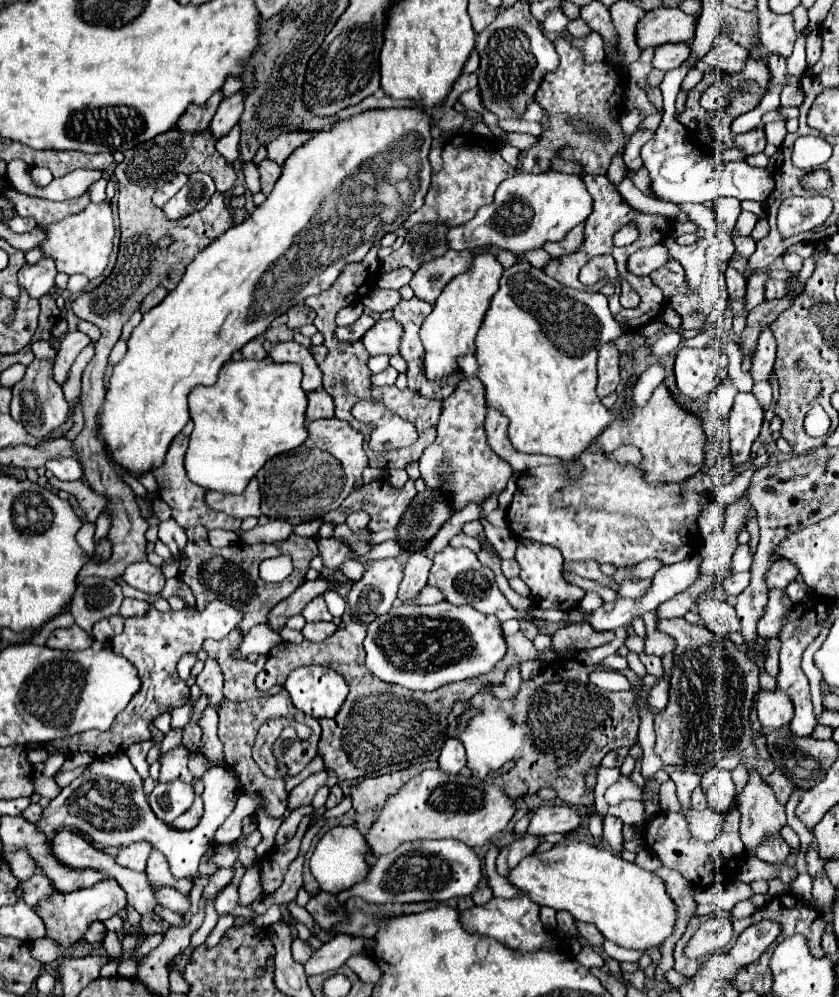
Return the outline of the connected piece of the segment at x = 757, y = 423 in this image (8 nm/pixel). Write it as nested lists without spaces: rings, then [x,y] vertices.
[[[738,392],[730,410],[730,454],[738,474],[746,468],[746,462],[750,462],[752,458],[750,448],[760,434],[762,420],[764,412],[754,394]]]

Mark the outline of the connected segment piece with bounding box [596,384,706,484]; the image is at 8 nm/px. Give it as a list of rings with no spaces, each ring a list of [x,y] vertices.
[[[660,384],[652,398],[648,400],[644,410],[636,410],[628,420],[616,422],[608,426],[600,436],[596,446],[606,454],[612,456],[612,452],[620,446],[636,446],[642,452],[642,462],[636,466],[642,470],[644,480],[648,484],[674,484],[682,482],[694,474],[698,474],[704,466],[704,444],[706,436],[700,426],[700,420],[686,410],[682,410],[670,396],[664,384]]]

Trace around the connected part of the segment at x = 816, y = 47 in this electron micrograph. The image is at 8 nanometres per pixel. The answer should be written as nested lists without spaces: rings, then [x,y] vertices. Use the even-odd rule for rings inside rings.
[[[818,31],[810,32],[808,42],[806,42],[806,62],[808,68],[812,68],[816,64],[816,60],[820,59],[822,48],[822,38]]]

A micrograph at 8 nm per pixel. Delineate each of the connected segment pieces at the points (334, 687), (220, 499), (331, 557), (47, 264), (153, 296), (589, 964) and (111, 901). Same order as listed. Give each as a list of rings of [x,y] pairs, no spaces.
[[[324,666],[296,668],[284,682],[294,706],[314,718],[332,718],[340,712],[346,696],[346,680]]]
[[[256,478],[250,480],[248,488],[242,494],[222,494],[222,492],[208,490],[206,502],[208,502],[210,508],[220,510],[220,512],[234,516],[234,518],[240,518],[240,520],[244,520],[248,516],[256,516],[256,518],[262,516],[260,486],[256,484]]]
[[[318,538],[318,550],[320,558],[324,560],[324,566],[340,572],[340,566],[348,560],[348,546],[336,538]]]
[[[42,258],[40,264],[25,264],[18,271],[18,284],[24,288],[32,298],[40,298],[54,290],[56,266],[52,258]]]
[[[158,286],[158,288],[154,288],[146,298],[144,298],[144,302],[142,302],[142,306],[140,306],[140,310],[142,312],[148,312],[150,308],[154,308],[156,304],[160,304],[162,300],[164,300],[164,296],[168,294],[168,290],[164,288],[164,286]]]
[[[584,946],[584,948],[578,952],[576,960],[578,960],[580,964],[584,964],[584,968],[602,968],[602,966],[604,966],[604,958],[602,958],[592,946]]]
[[[106,878],[102,882],[96,882],[90,888],[82,888],[82,890],[70,892],[70,894],[56,892],[56,896],[52,900],[38,904],[36,912],[46,924],[46,936],[62,942],[64,946],[70,946],[82,938],[82,934],[90,922],[94,922],[94,920],[102,922],[102,920],[118,914],[120,910],[124,910],[124,906],[126,906],[124,890],[120,888],[120,884],[114,878]]]

